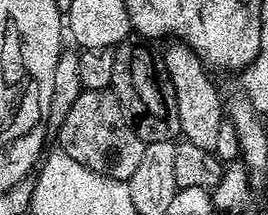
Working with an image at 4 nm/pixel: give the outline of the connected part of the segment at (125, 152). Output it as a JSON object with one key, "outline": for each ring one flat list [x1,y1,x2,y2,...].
{"outline":[[107,88,102,90,85,90,70,106,64,121,58,126,60,132,59,151,70,154,74,162,82,162,90,170,106,178,127,181,138,170,138,162,144,157,144,140,132,129,118,98]]}

